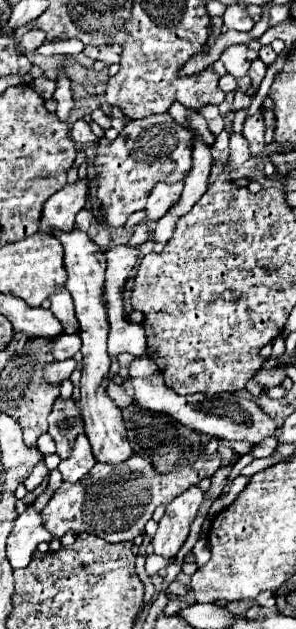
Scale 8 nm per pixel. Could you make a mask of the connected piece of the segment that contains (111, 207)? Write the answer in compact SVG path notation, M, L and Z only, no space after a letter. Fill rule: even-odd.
M169 113L151 115L145 119L133 119L125 125L115 141L101 139L97 145L95 171L97 171L97 197L103 205L105 223L111 227L123 227L131 213L141 211L151 189L157 183L177 183L187 177L193 163L193 135L187 127L175 123ZM161 161L175 161L175 169L169 175L161 173Z

